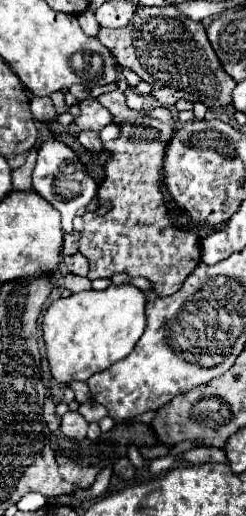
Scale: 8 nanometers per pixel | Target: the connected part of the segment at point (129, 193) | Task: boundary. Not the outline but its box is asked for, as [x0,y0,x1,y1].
[79,91,201,295]

